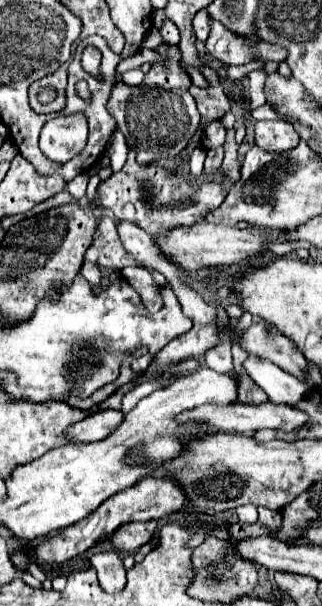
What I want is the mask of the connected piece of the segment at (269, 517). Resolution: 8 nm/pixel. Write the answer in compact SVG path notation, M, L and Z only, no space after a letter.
M258 507L258 522L264 523L270 530L269 536L275 538L275 534L280 528L282 515L279 511L272 511L265 507Z

